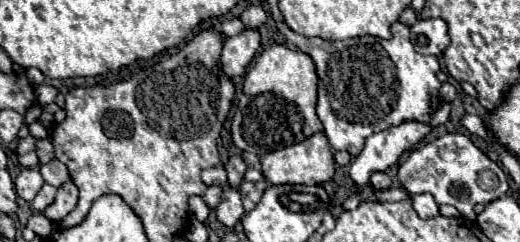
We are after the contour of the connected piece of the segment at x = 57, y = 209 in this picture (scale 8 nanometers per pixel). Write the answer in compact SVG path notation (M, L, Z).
M69 180L69 182L65 182L59 190L57 190L57 196L55 196L55 202L51 204L51 206L47 206L45 208L45 216L51 220L51 222L55 222L55 224L59 224L75 206L77 206L77 186Z

